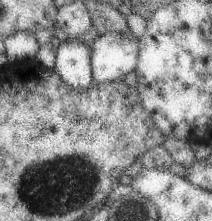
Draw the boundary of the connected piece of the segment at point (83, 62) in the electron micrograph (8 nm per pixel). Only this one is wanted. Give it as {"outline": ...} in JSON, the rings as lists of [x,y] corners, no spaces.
{"outline":[[[60,42],[54,53],[53,72],[63,80],[63,84],[71,90],[81,92],[92,84],[89,66],[89,47],[81,42]]]}

